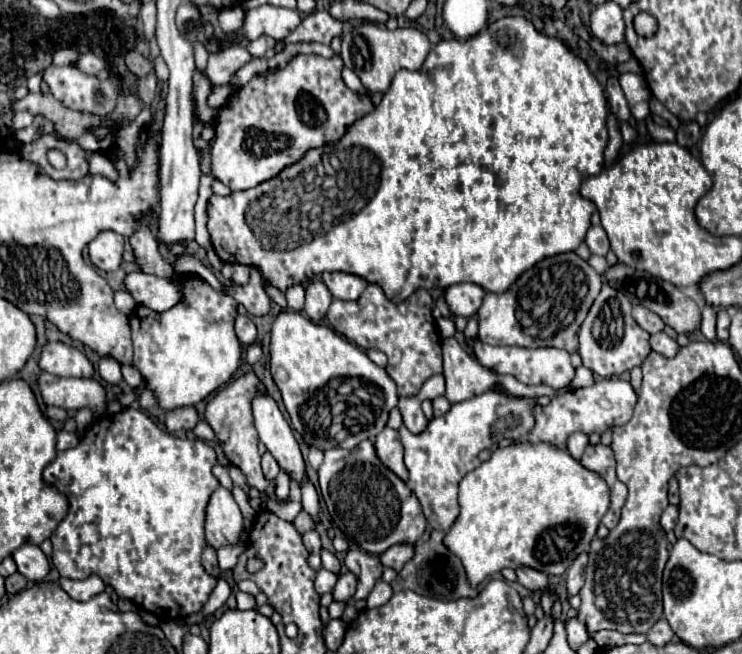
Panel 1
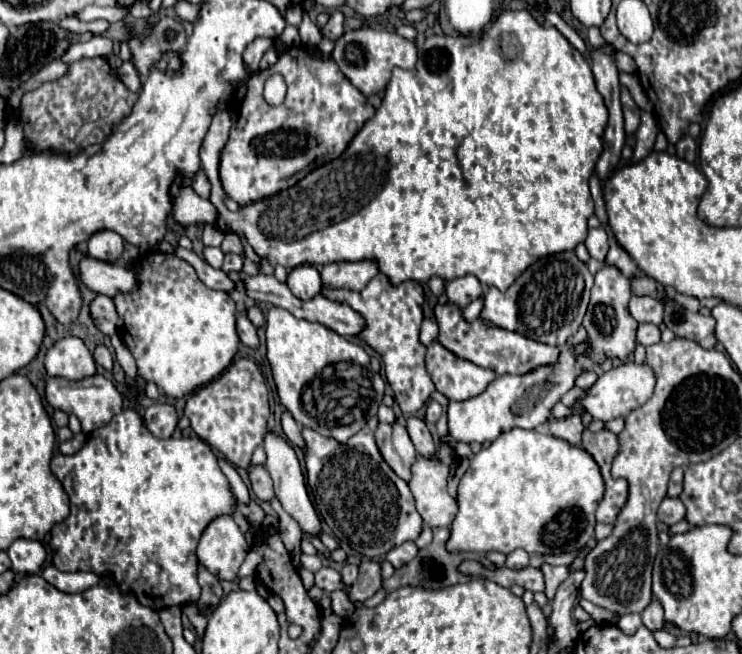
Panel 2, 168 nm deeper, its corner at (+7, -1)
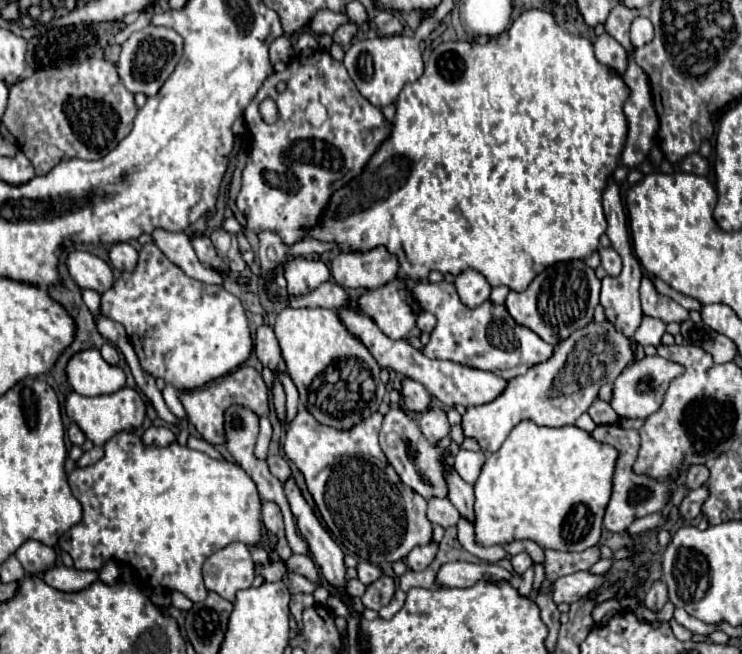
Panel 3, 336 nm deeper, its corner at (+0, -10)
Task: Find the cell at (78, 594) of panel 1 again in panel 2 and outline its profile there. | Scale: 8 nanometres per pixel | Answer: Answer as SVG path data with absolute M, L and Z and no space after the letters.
M54 565L46 567L42 571L42 577L54 585L56 589L64 591L64 593L80 593L84 589L90 589L92 585L96 585L100 581L98 575L94 573L84 573L84 571L76 571L76 573L66 573L66 571L58 571Z

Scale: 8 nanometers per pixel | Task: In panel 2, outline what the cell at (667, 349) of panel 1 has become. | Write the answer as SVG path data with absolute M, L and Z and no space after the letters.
M640 323L640 325L638 325L638 331L636 331L636 341L642 343L644 347L658 343L658 341L660 341L660 329L658 329L658 325Z

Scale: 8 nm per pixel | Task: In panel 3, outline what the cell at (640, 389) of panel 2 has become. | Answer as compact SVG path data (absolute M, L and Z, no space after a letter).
M645 356L643 360L633 362L631 366L627 366L619 374L619 378L613 382L613 398L609 404L617 412L619 418L641 418L641 420L645 420L655 410L659 410L669 382L675 376L679 376L681 372L683 372L683 368L675 362L669 362L661 356Z

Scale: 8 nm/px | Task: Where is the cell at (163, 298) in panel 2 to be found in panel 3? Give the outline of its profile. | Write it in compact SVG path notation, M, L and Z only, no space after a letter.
M145 244L139 252L135 270L123 272L115 286L101 296L101 312L125 326L143 370L147 370L153 378L163 378L179 392L195 390L229 374L249 358L253 348L247 316L239 298L229 294L223 286L209 286L189 278L155 244Z

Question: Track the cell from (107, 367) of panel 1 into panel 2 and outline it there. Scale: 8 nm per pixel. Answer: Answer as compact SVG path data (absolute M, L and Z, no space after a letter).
M98 345L98 347L94 349L94 359L96 359L96 363L98 363L100 367L104 367L106 371L112 371L114 359L112 359L112 355L110 355L110 351L108 351L106 345Z

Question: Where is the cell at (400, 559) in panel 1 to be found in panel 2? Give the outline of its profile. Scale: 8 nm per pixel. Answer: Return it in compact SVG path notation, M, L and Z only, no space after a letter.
M406 541L406 543L402 543L402 545L398 545L396 549L392 549L388 555L386 555L386 559L396 567L396 569L400 569L402 565L406 565L408 561L412 561L414 557L416 557L416 543L412 543L412 541Z

